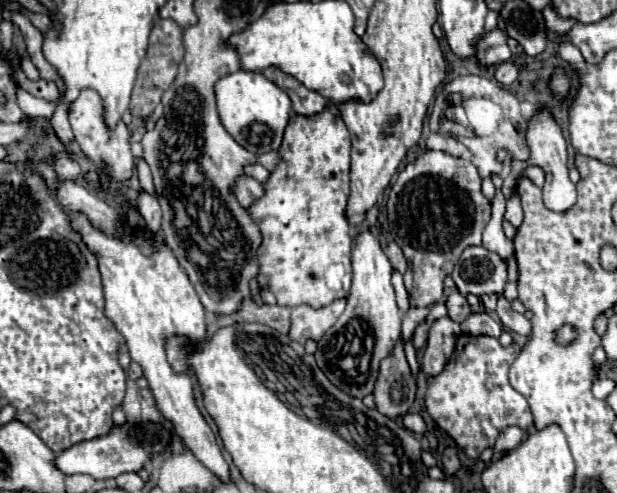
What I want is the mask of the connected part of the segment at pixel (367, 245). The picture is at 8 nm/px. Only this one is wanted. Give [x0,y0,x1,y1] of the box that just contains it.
[314,232,400,398]

